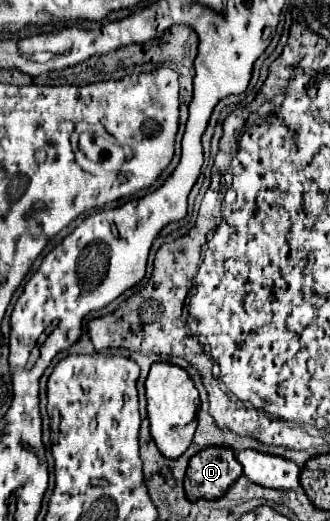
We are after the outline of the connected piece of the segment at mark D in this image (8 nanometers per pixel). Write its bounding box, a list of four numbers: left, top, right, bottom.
[184,447,240,501]

